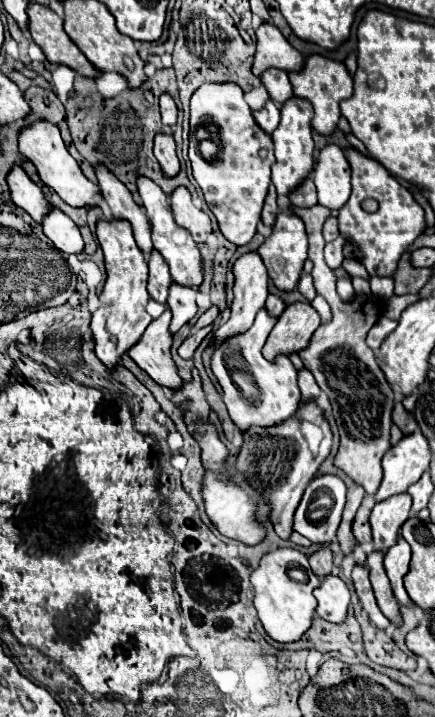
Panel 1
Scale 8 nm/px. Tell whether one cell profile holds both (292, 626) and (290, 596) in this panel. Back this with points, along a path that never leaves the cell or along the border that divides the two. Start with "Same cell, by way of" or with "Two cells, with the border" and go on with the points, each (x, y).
Same cell, by way of (294, 625)

